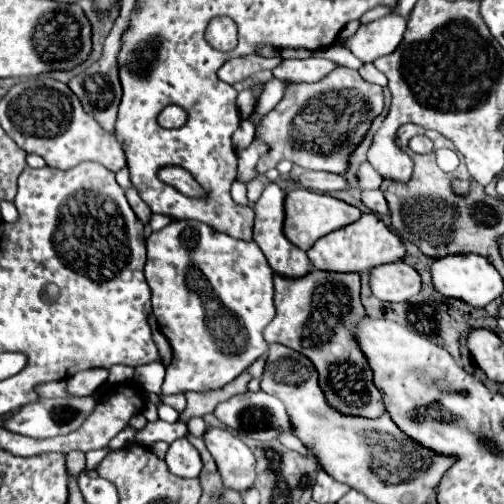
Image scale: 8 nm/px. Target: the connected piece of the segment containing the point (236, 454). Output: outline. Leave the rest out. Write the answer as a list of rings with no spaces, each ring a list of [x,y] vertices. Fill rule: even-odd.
[[[209,428],[203,436],[209,452],[217,462],[223,486],[245,494],[255,484],[255,456],[251,450],[233,434],[221,428]]]

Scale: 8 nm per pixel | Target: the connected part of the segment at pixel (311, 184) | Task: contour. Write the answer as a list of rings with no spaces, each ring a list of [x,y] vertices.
[[[305,172],[299,178],[299,184],[307,190],[315,190],[315,192],[333,192],[333,190],[345,190],[347,182],[343,176],[339,174],[331,174],[331,172]]]

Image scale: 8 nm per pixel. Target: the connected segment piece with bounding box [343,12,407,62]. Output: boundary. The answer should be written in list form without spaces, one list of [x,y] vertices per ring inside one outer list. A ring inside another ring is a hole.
[[[391,12],[375,22],[361,24],[355,36],[345,40],[343,46],[347,46],[361,62],[373,62],[391,54],[399,46],[405,26],[407,20],[401,14]]]

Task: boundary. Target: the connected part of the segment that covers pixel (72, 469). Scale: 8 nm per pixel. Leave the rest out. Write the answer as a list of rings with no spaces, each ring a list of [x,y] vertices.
[[[69,452],[69,454],[65,454],[65,460],[67,460],[67,472],[75,480],[79,480],[81,470],[85,470],[85,454],[83,452]]]

